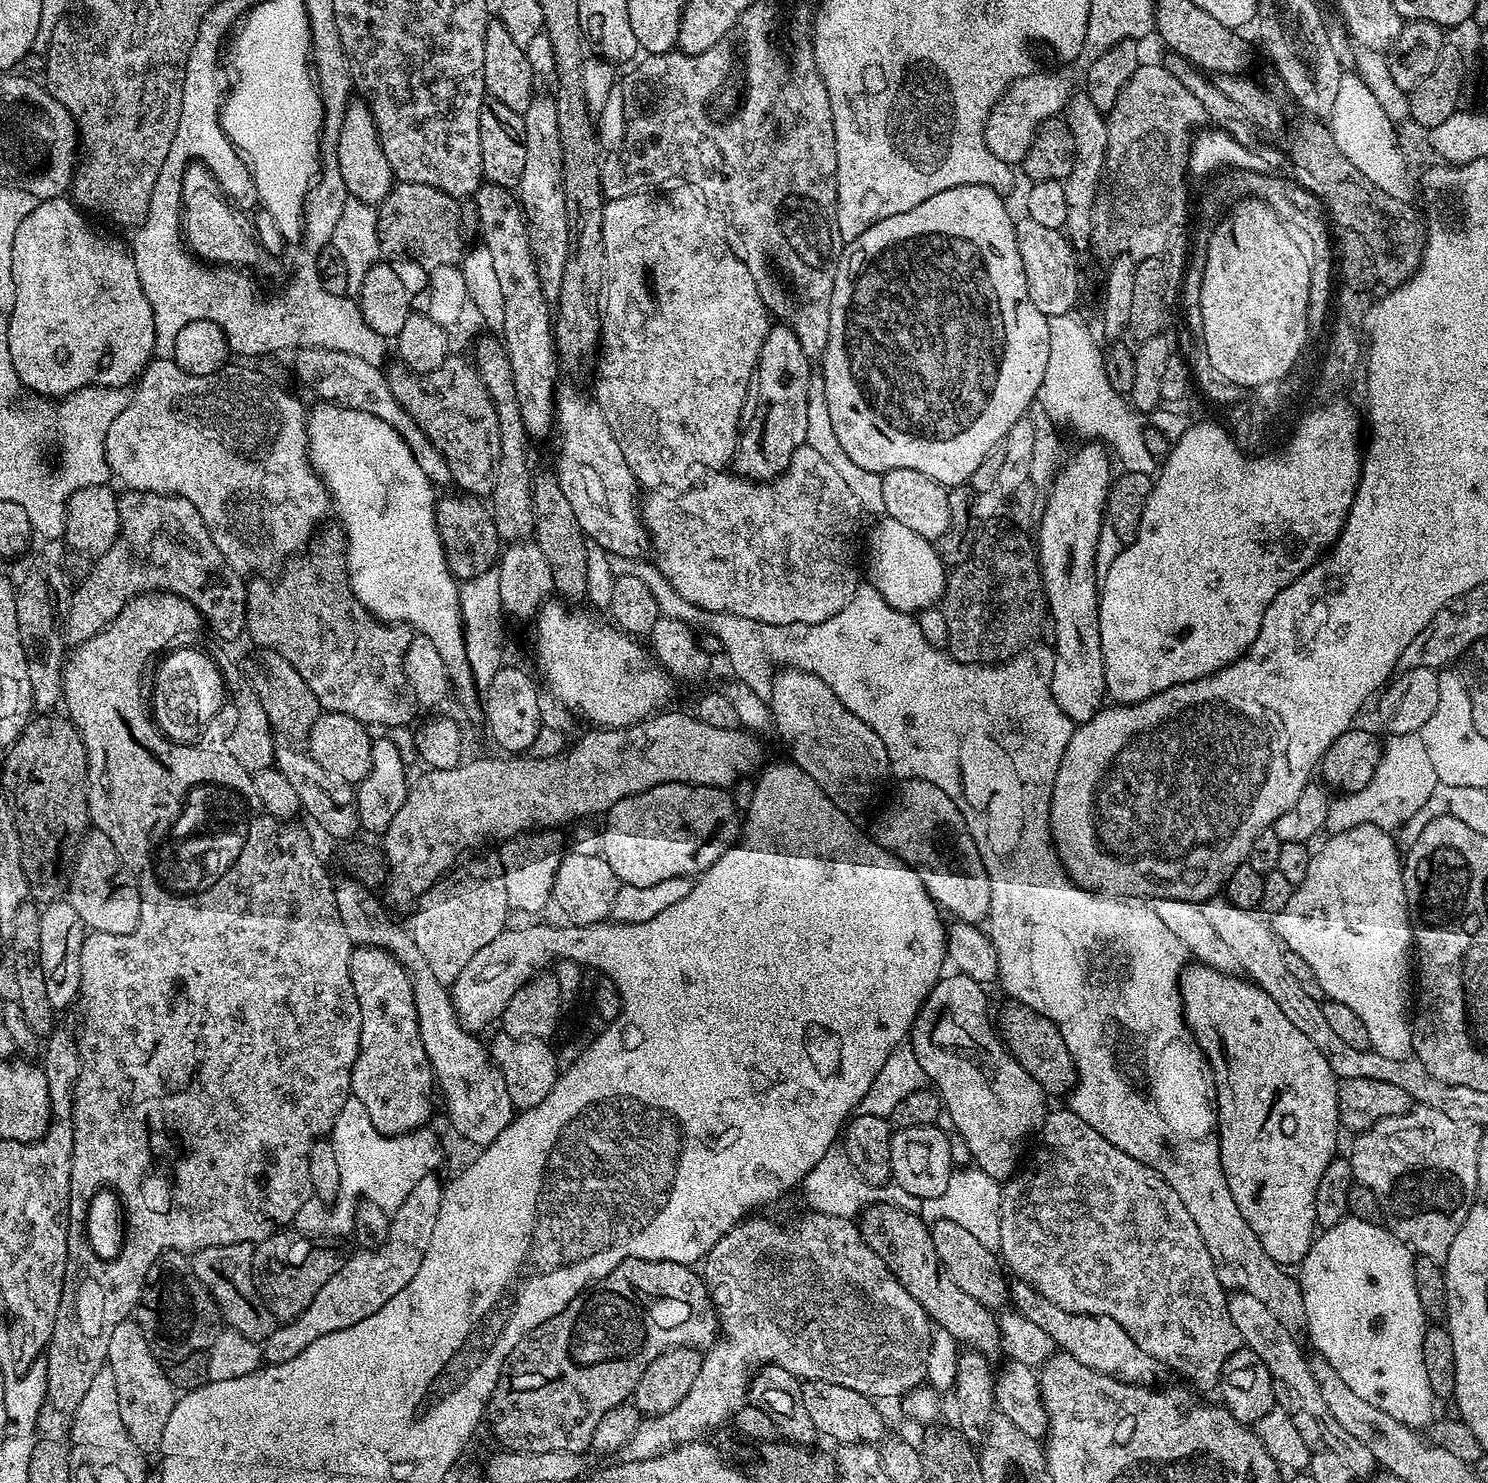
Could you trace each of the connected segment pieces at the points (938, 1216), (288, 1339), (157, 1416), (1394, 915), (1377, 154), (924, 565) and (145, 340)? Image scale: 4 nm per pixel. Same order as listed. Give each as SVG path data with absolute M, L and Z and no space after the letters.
M964 1166L953 1171L950 1182L946 1182L946 1190L942 1190L938 1198L926 1198L918 1204L918 1215L925 1224L931 1226L940 1220L955 1222L957 1226L964 1227L973 1238L978 1238L986 1250L994 1253L999 1253L1002 1242L1001 1210L1001 1181L990 1178L990 1174L975 1166Z
M435 1175L422 1178L422 1182L418 1182L418 1186L410 1190L406 1202L402 1202L402 1206L391 1213L390 1234L386 1242L374 1250L374 1254L359 1255L354 1252L351 1260L340 1267L338 1274L334 1274L334 1278L330 1278L330 1282L326 1282L326 1286L322 1286L318 1294L314 1294L314 1302L310 1302L310 1306L306 1306L306 1310L302 1310L298 1318L281 1323L273 1330L270 1338L262 1344L262 1356L267 1363L290 1362L290 1358L294 1358L294 1354L302 1354L302 1350L306 1350L306 1346L310 1346L314 1338L322 1338L322 1334L334 1334L334 1330L346 1330L346 1326L354 1326L354 1322L370 1318L370 1314L382 1310L382 1306L386 1306L386 1302L390 1302L390 1298L394 1298L394 1294L398 1294L398 1290L402 1290L402 1286L406 1286L406 1282L410 1282L410 1278L418 1274L422 1266L422 1254L426 1254L426 1246L430 1246L430 1234L434 1234L442 1202L442 1184L436 1179Z
M135 1319L123 1320L113 1337L110 1338L107 1367L114 1374L114 1384L118 1386L118 1414L122 1414L122 1426L130 1434L132 1441L145 1454L155 1453L162 1442L162 1430L174 1410L178 1391L170 1377L164 1373L165 1365L150 1350L146 1334Z
M1373 824L1354 826L1327 839L1321 852L1311 853L1306 878L1295 885L1284 909L1271 917L1270 927L1287 951L1298 954L1314 970L1327 999L1346 1002L1366 1022L1374 1051L1382 1058L1409 1059L1413 1055L1410 1001L1414 972L1408 969L1408 959L1414 956L1414 925L1408 917L1401 849L1389 829Z
M1341 71L1337 97L1328 115L1328 127L1343 156L1374 186L1398 200L1413 199L1414 194L1408 184L1405 153L1401 150L1397 129L1394 130L1395 123L1357 71Z
M889 516L877 520L880 521L876 529L868 536L867 579L890 606L903 612L917 614L939 605L946 583L946 565L933 541L922 538L922 534L914 534L914 530L902 526L902 522L894 522Z
M55 196L39 201L14 234L14 310L7 313L10 362L20 375L21 385L38 396L59 398L79 388L131 385L156 351L154 310L150 310L142 282L138 282L138 266L134 266L131 251L99 236L87 219L71 199Z

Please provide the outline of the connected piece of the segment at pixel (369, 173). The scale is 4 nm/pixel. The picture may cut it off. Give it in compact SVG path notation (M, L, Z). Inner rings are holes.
M353 98L348 103L346 118L342 118L342 134L338 134L338 166L342 170L349 197L360 199L364 204L379 205L392 189L394 177L390 162L386 162L386 154L382 154L376 123L359 98Z

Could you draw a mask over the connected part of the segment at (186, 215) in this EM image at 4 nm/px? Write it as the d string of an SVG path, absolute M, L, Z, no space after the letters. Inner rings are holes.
M189 170L184 173L182 182L184 195L180 198L180 206L182 236L187 247L201 261L212 266L231 266L241 270L251 270L253 273L261 272L264 276L278 275L280 264L260 245L260 240L256 237L256 228L248 217L251 215L245 214L235 203L230 202L223 191L215 187L212 189L208 185L208 180L210 181L209 173L204 170L201 172Z

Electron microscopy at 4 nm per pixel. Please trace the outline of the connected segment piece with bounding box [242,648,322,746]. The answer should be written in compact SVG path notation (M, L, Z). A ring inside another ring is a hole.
M256 648L248 656L248 661L242 664L242 671L250 686L254 688L262 710L266 710L266 718L275 739L288 746L304 746L308 743L308 735L316 719L320 717L321 707L318 698L314 698L314 690L302 682L302 674L269 648Z

